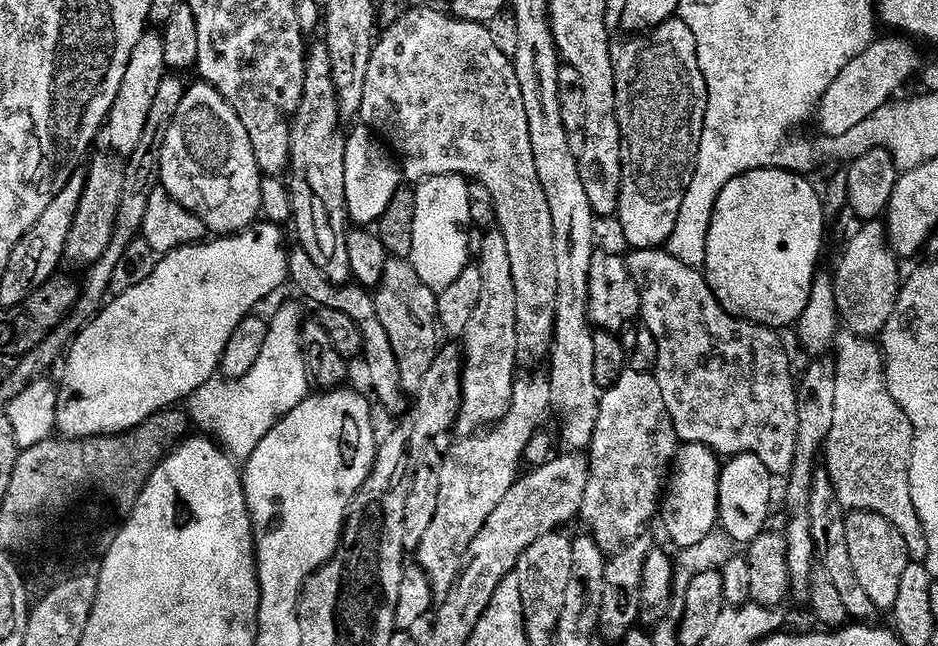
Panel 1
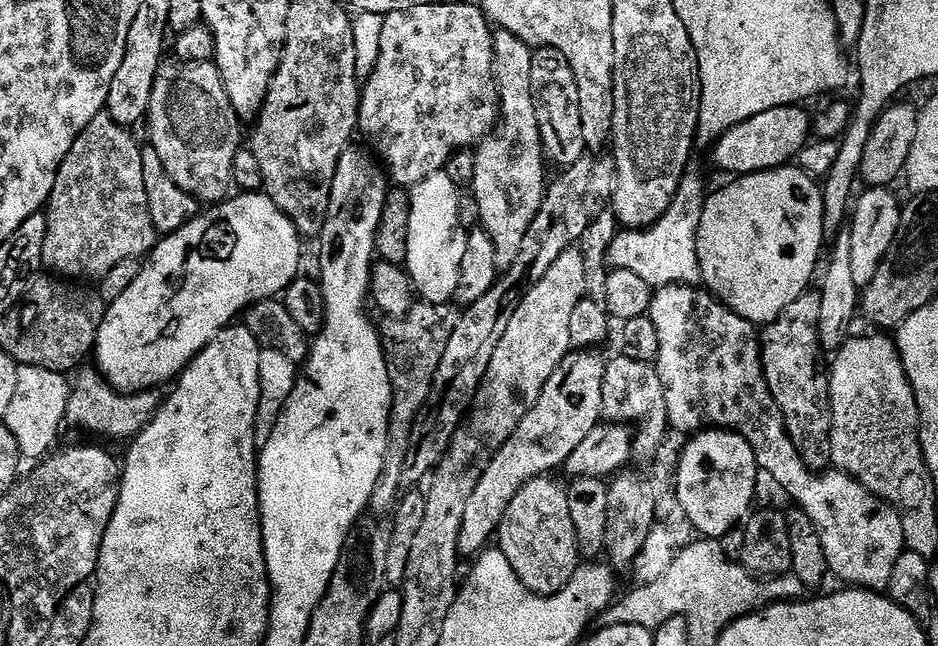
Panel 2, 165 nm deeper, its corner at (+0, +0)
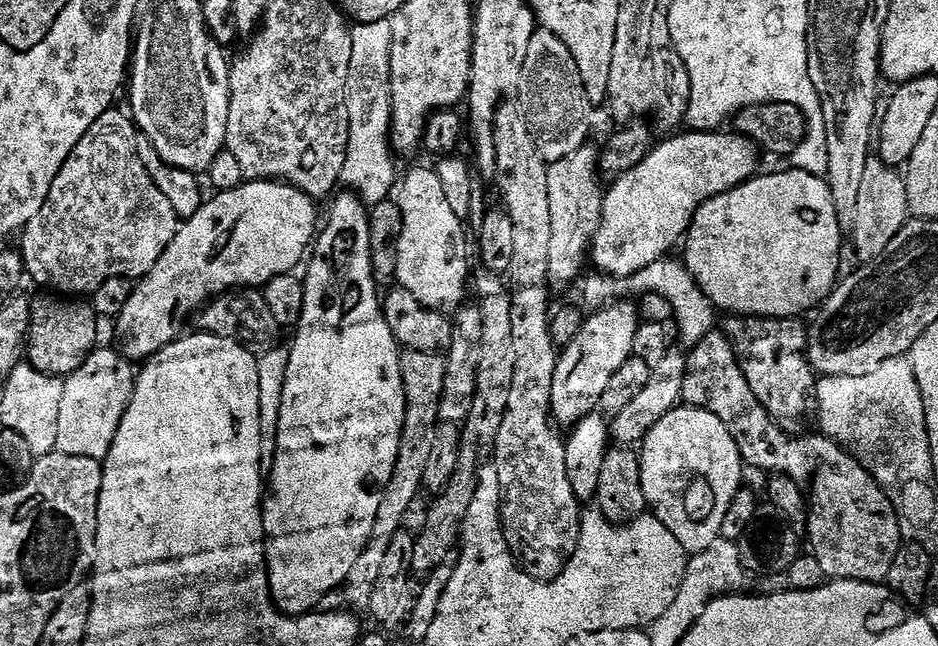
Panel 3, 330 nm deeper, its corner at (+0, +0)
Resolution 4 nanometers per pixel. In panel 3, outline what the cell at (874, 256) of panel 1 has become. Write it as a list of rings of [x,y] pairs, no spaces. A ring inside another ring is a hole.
[[[869,158],[858,193],[858,214],[850,236],[856,243],[856,252],[864,262],[871,262],[890,246],[890,242],[910,219],[908,195],[904,176],[879,158]]]

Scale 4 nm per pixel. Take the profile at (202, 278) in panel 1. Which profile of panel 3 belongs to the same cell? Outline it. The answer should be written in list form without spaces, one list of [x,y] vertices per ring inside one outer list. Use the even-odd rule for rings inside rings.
[[[256,178],[214,196],[181,223],[174,242],[154,267],[143,273],[144,281],[133,287],[126,306],[115,317],[128,360],[143,362],[172,343],[178,336],[176,327],[211,296],[216,298],[241,286],[263,286],[278,274],[293,271],[313,247],[318,232],[317,201],[301,188],[272,178]]]

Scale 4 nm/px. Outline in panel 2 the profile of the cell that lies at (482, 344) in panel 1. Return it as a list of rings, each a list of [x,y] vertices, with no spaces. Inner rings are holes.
[[[497,31],[492,38],[500,118],[495,132],[475,149],[476,165],[470,192],[480,211],[480,224],[490,234],[501,269],[509,269],[522,252],[522,242],[543,204],[546,191],[546,153],[530,90],[533,49],[514,34]]]

